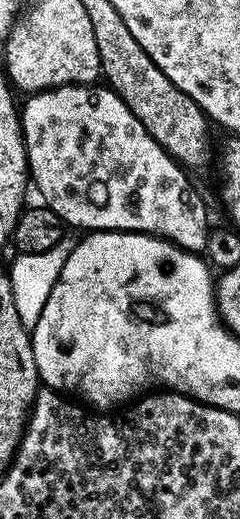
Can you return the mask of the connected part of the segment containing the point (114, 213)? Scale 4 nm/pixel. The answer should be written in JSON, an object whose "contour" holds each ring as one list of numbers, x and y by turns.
{"contour":[[64,84,60,88,50,88,43,92,31,93,25,100,28,101,22,104,20,129,24,132,24,154,28,158,30,180,35,191,36,188,40,191,40,196,44,199,41,201,47,208,54,210,54,214,58,214,58,218,62,218,65,225,72,227,73,224,76,228,84,228,83,230,99,230,102,232,146,232,150,236,158,236,162,240,169,240,172,244,185,248,187,252,203,253,206,238,210,231,208,208,204,205,203,198,196,193,195,186,188,181,189,173,168,155,167,150,161,144,154,142,154,138,148,133,146,126,142,126,142,122,138,122,138,118,134,118,134,114,130,114,126,102,122,102,122,98,118,98,116,92,107,86]]}

